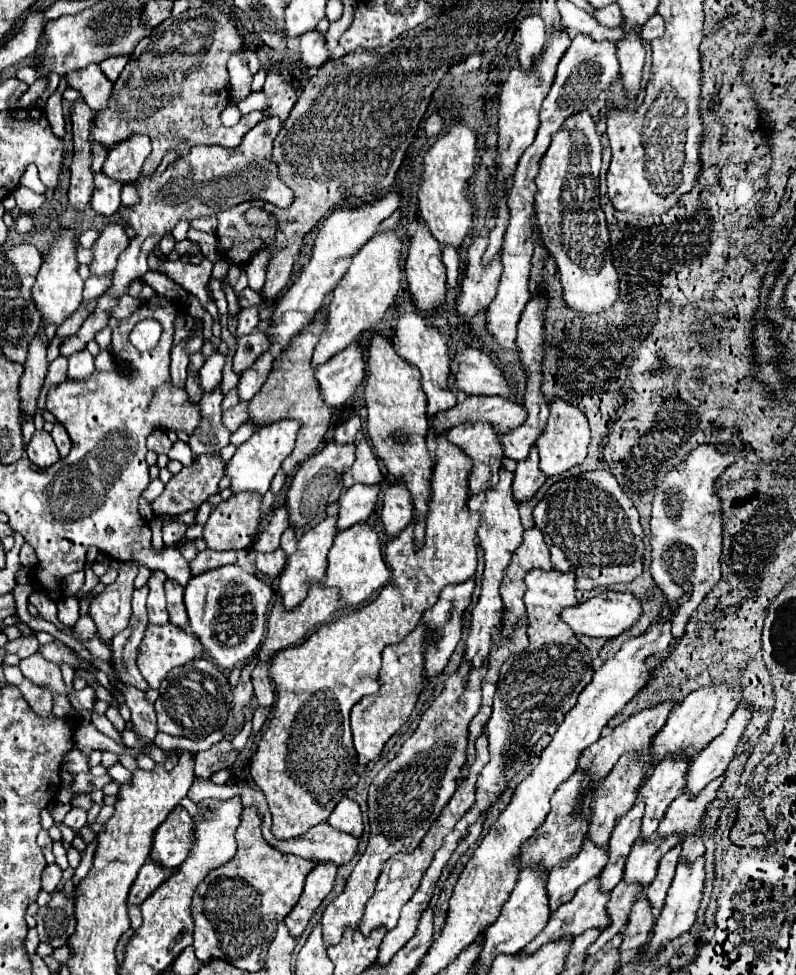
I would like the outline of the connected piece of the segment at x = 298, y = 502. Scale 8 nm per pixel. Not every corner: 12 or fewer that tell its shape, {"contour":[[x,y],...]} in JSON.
{"contour":[[327,442],[293,476],[289,522],[321,522],[355,462],[355,444]]}

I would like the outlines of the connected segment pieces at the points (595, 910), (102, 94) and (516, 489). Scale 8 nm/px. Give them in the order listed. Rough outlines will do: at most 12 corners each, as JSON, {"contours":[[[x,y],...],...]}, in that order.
{"contours":[[[599,880],[581,886],[519,954],[607,926],[609,894]],[[99,64],[69,72],[67,82],[85,104],[101,112],[113,82]],[[537,448],[517,464],[513,498],[523,502],[543,486]]]}

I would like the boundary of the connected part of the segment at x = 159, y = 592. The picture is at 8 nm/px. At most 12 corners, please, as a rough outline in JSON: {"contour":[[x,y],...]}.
{"contour":[[155,570],[147,582],[149,624],[167,624],[165,574]]}

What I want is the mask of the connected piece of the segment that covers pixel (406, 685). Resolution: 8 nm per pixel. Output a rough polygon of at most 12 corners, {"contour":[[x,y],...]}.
{"contour":[[425,626],[383,650],[379,692],[351,710],[359,764],[381,754],[421,692]]}

